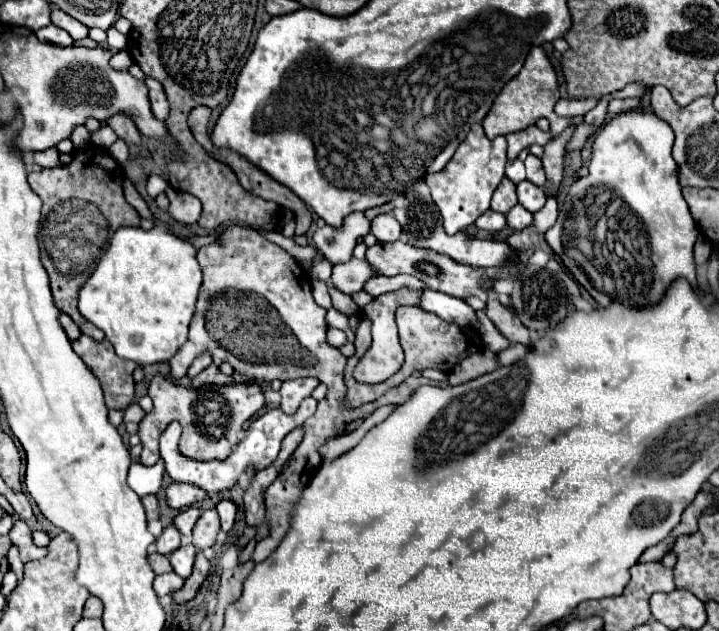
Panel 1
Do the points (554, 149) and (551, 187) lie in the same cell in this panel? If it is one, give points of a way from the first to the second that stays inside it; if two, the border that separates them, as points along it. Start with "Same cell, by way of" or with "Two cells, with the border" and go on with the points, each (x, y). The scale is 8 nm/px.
Same cell, by way of (558, 169)

